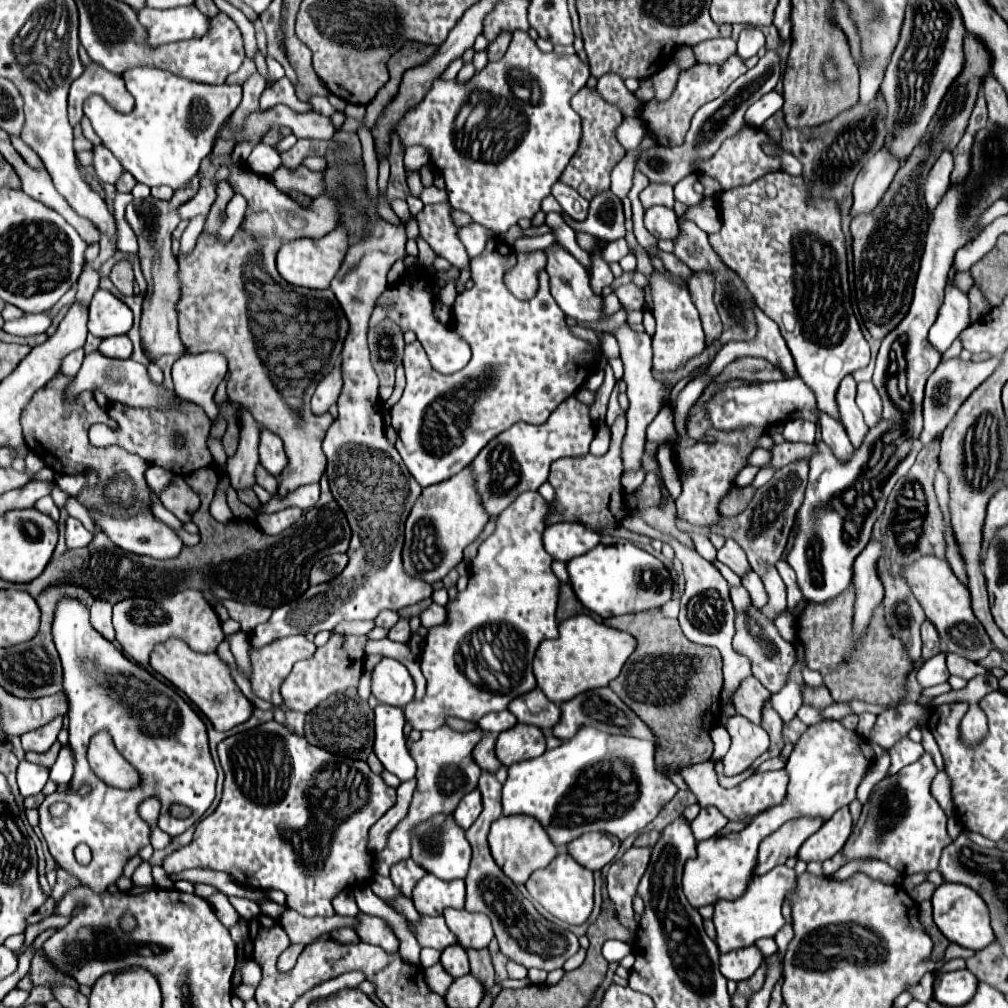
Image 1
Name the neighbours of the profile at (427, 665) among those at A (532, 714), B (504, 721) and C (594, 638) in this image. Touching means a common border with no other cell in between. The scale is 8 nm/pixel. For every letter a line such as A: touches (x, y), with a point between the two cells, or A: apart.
A: touches (520, 695)
B: touches (490, 712)
C: touches (536, 650)

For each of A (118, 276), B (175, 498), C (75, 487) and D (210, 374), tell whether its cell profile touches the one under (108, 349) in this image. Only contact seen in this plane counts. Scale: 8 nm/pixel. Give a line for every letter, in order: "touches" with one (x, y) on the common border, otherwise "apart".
A: apart
B: apart
C: apart
D: apart

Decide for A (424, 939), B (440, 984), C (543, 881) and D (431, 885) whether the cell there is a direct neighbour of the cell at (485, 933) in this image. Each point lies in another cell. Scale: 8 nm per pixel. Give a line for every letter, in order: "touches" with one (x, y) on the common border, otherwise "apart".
A: touches (449, 929)
B: apart
C: apart
D: touches (451, 907)

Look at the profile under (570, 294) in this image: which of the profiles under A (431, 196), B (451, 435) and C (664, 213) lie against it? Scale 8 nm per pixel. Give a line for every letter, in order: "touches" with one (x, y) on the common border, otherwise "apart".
A: apart
B: touches (552, 294)
C: apart

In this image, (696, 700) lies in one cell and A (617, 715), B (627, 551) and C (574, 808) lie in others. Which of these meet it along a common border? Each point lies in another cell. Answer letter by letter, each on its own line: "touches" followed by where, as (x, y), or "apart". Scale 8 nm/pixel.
A: touches (634, 713)
B: touches (632, 613)
C: touches (655, 762)

